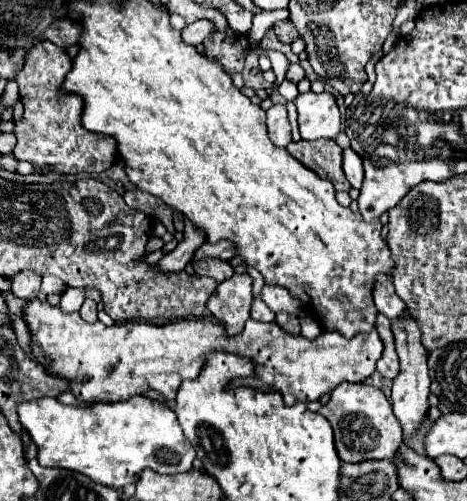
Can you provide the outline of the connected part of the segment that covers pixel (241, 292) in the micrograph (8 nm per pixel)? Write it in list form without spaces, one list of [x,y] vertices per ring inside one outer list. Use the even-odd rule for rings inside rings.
[[[234,274],[232,278],[218,284],[208,310],[226,328],[226,336],[236,336],[244,330],[250,318],[252,304],[252,278],[248,274]]]

